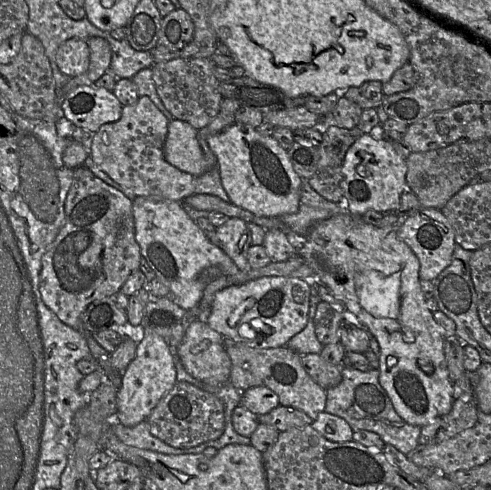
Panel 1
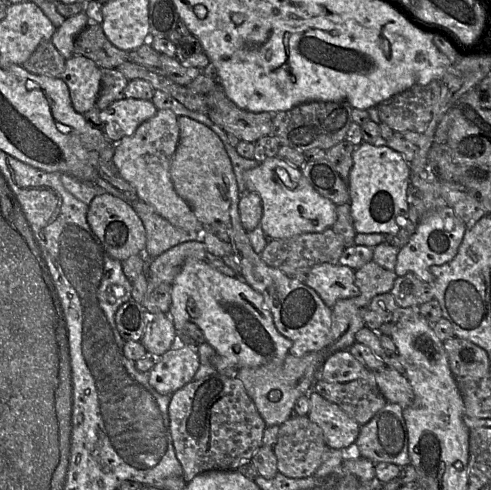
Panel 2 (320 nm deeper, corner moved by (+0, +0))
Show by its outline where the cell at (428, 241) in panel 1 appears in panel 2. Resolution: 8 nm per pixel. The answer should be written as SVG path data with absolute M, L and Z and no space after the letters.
M442 204L433 210L426 211L408 243L399 250L393 272L397 276L414 274L424 282L433 283L434 277L430 272L430 268L446 264L454 259L466 228L467 225L463 223L450 206Z

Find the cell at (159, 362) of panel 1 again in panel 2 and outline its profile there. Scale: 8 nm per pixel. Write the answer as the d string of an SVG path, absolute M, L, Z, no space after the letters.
M175 344L149 371L149 383L158 393L172 395L194 380L199 365L199 353L195 347Z

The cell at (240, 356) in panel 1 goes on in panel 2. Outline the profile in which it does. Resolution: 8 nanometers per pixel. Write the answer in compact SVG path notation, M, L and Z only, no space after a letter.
M316 391L308 394L310 410L307 417L322 430L328 447L347 450L359 435L361 425L338 405L324 399Z

